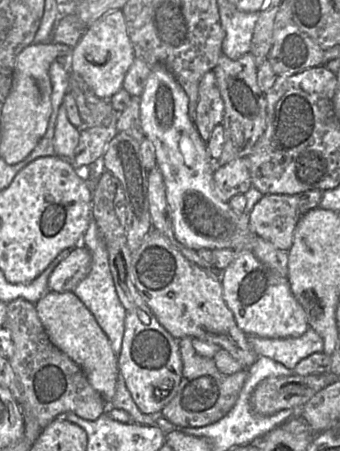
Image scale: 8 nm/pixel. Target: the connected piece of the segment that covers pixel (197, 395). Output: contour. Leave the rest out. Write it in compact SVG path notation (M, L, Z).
M185 337L179 340L183 364L181 382L175 397L161 411L163 418L177 427L204 427L222 419L235 405L248 376L247 369L232 375L222 374L213 358L202 357L195 351L192 339Z

